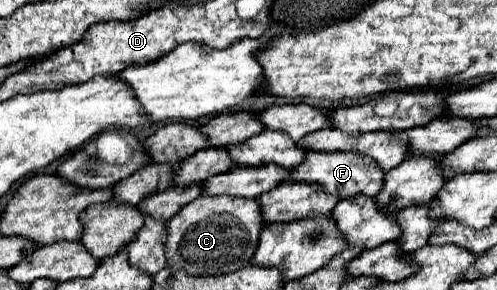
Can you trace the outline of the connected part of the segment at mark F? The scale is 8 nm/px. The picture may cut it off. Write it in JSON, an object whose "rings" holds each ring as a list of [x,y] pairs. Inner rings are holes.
{"rings":[[[307,153],[305,161],[291,171],[291,181],[307,181],[319,183],[323,189],[337,197],[353,197],[353,195],[369,195],[375,197],[379,189],[383,189],[385,173],[371,161],[371,157],[363,157],[361,153]]]}

